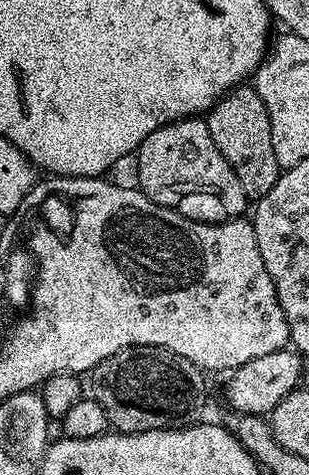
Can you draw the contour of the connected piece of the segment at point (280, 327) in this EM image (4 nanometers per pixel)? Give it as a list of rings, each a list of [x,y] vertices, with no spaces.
[[[53,176],[37,179],[35,186],[30,190],[30,194],[26,194],[26,198],[22,198],[22,206],[18,206],[19,212],[24,212],[24,208],[28,208],[28,216],[32,216],[32,204],[36,204],[36,200],[60,200],[60,204],[64,204],[64,188],[68,188],[68,192],[72,192],[72,204],[76,204],[76,232],[72,232],[72,240],[60,240],[60,236],[52,236],[52,232],[44,232],[44,224],[36,224],[36,228],[40,228],[40,232],[36,232],[36,240],[32,240],[32,248],[36,248],[36,256],[40,256],[40,288],[36,288],[36,316],[32,316],[32,320],[28,320],[28,324],[24,324],[24,332],[28,332],[28,336],[32,336],[32,364],[36,364],[36,376],[41,376],[44,381],[49,380],[51,376],[62,376],[65,374],[84,374],[91,373],[93,368],[98,366],[98,362],[102,362],[106,358],[110,358],[110,354],[118,354],[118,350],[123,348],[165,348],[168,352],[178,354],[182,358],[186,358],[191,364],[196,364],[205,373],[224,372],[242,366],[246,362],[250,362],[250,358],[262,358],[262,354],[274,354],[280,348],[288,348],[290,341],[288,339],[288,323],[286,322],[286,314],[282,310],[282,306],[278,302],[278,294],[274,282],[270,278],[270,274],[266,270],[266,262],[262,262],[262,254],[258,254],[258,238],[254,238],[254,226],[251,219],[241,218],[238,220],[227,220],[225,224],[203,224],[197,220],[186,218],[182,214],[178,214],[169,208],[158,206],[150,198],[146,198],[139,187],[119,188],[116,184],[111,184],[108,178],[97,178],[95,176]]]

